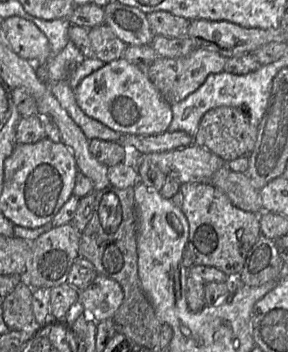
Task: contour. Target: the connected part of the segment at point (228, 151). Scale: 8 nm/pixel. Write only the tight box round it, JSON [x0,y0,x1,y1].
[194,107,257,162]

